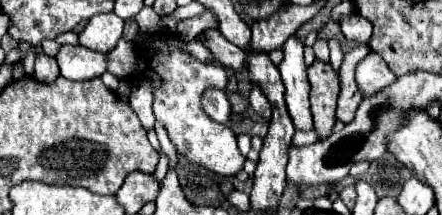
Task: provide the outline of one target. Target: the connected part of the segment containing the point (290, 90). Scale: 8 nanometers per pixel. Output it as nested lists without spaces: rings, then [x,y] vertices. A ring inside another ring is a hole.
[[[292,36],[282,46],[284,60],[280,62],[278,70],[282,74],[282,82],[286,86],[286,106],[288,114],[294,122],[294,128],[300,132],[312,130],[312,114],[310,114],[310,102],[308,102],[308,76],[306,76],[306,64],[302,56],[302,42]]]

